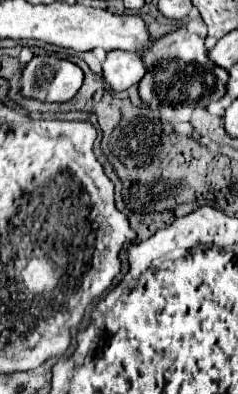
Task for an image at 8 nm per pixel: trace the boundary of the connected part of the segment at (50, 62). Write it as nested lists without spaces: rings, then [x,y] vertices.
[[[35,55],[21,73],[21,97],[41,103],[67,103],[83,83],[83,71],[65,59]]]

